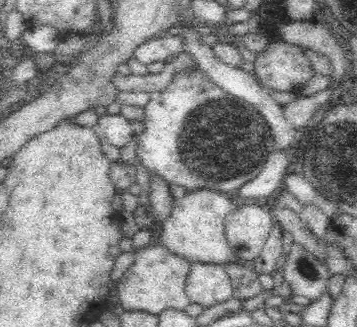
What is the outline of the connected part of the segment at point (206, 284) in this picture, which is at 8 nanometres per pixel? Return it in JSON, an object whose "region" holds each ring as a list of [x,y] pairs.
{"region":[[[192,263],[184,288],[189,301],[203,308],[227,301],[234,295],[224,264]]]}

